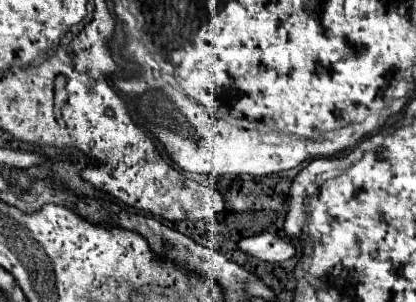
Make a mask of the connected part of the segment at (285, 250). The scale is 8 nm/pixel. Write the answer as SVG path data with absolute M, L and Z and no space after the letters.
M259 233L253 237L245 237L237 243L237 249L249 257L255 257L259 261L269 261L269 263L285 261L295 255L295 247L287 239L273 233Z

